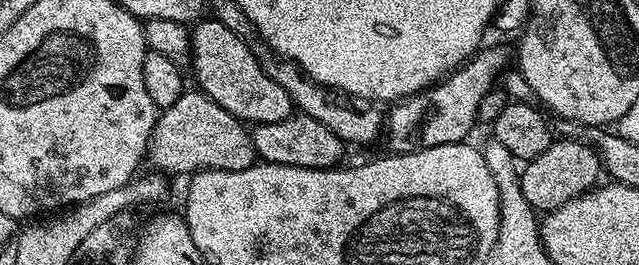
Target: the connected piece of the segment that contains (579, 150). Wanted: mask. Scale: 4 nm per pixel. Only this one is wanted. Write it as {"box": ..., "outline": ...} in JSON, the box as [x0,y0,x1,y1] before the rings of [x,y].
{"box":[521,137,603,213],"outline":[[[558,137],[550,142],[544,153],[540,153],[540,157],[529,160],[521,168],[522,192],[535,212],[549,213],[591,190],[599,182],[598,174],[601,176],[603,171],[602,157],[591,144]]]}

